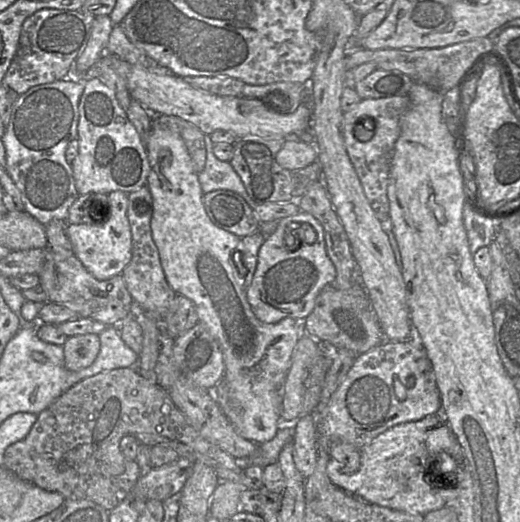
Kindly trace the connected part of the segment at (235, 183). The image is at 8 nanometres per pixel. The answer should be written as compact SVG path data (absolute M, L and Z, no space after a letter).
M210 135L205 136L205 146L207 152L205 168L198 174L203 194L215 190L233 191L242 196L254 210L258 203L250 197L241 178L230 162L221 161L216 157Z

